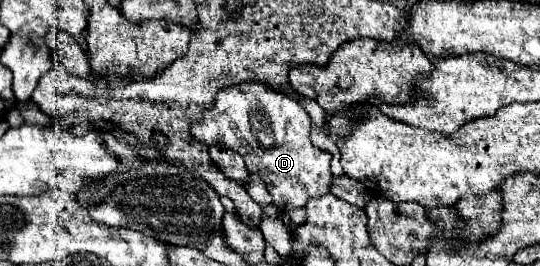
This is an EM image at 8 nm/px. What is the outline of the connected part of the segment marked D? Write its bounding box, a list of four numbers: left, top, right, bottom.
[189,81,333,213]

